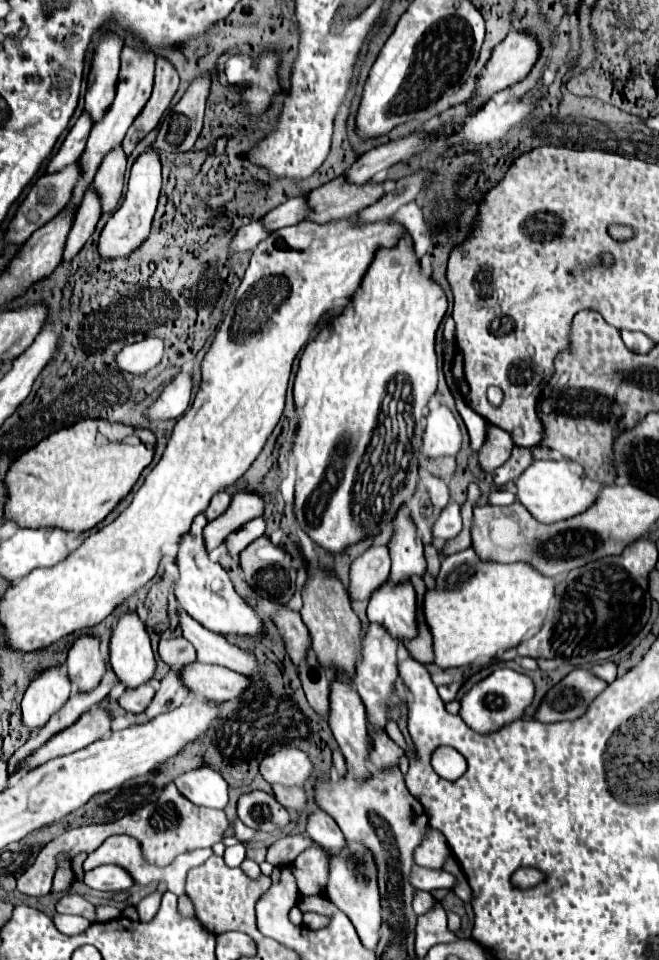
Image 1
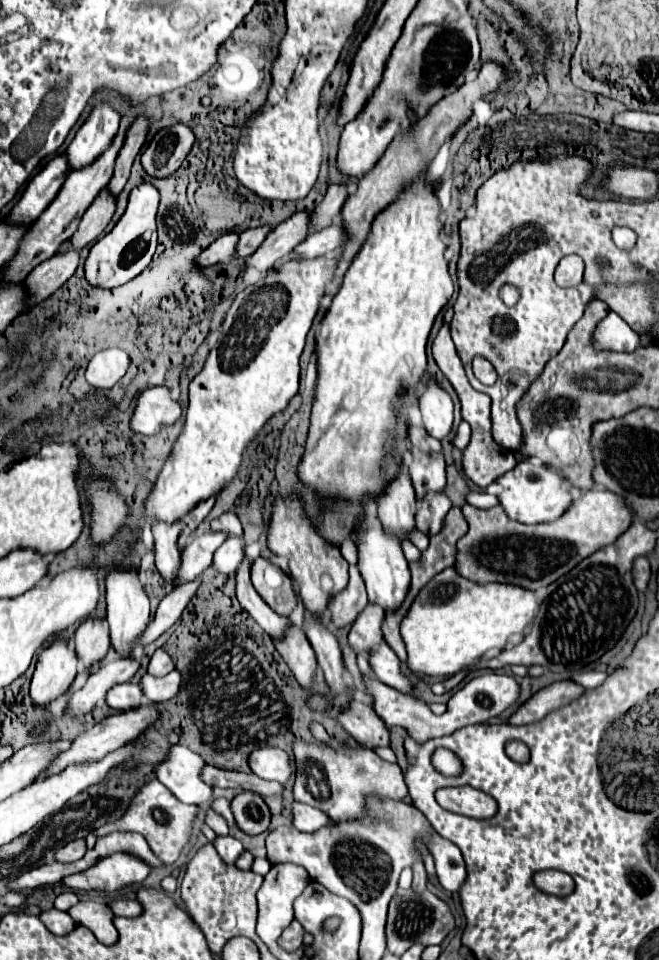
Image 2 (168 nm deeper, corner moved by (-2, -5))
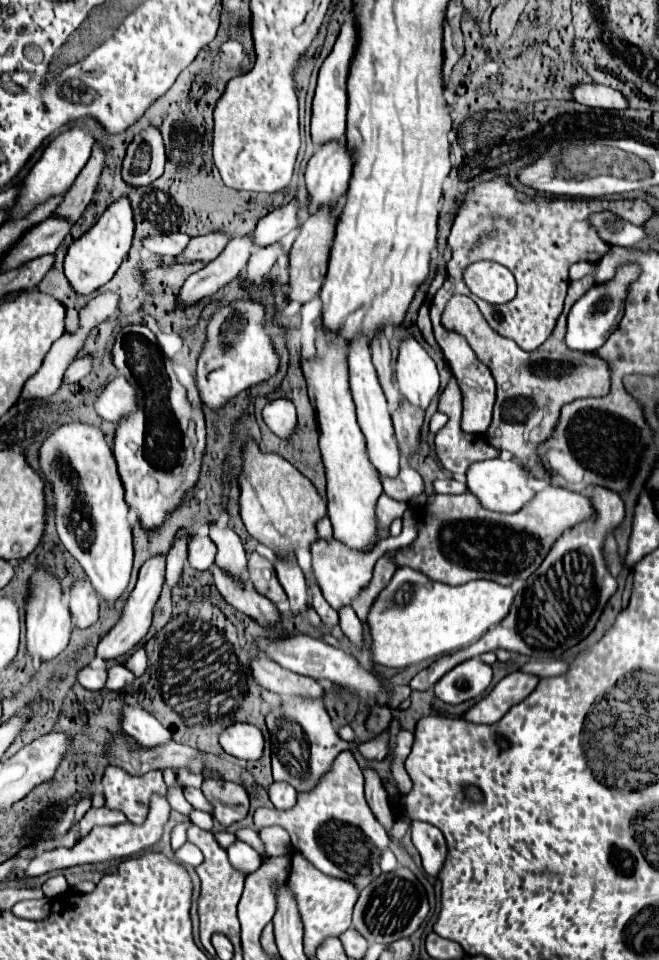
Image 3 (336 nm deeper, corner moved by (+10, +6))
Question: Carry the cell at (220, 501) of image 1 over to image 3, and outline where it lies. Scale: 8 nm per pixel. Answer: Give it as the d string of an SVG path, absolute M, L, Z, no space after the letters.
M216 522L208 524L210 538L218 546L216 554L216 566L222 568L228 576L234 576L234 580L242 582L242 572L246 568L246 552L242 548L240 536L232 528L220 528Z

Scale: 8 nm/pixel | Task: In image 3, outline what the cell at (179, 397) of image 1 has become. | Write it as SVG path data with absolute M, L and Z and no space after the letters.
M116 376L104 386L94 406L104 420L118 422L122 416L130 416L130 412L138 408L136 400L138 396L134 392L134 386L130 386L124 376Z

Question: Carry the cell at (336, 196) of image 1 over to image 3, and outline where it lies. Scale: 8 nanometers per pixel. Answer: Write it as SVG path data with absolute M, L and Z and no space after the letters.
M252 234L230 240L216 260L208 262L202 270L188 276L180 290L180 308L192 306L200 298L208 298L216 294L220 288L224 288L246 268L254 250L256 244Z

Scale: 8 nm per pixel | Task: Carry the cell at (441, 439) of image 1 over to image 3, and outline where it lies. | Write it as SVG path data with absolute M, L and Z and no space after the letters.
M408 338L400 344L400 356L396 362L396 384L404 398L422 410L426 410L438 396L440 376L436 364L414 338Z

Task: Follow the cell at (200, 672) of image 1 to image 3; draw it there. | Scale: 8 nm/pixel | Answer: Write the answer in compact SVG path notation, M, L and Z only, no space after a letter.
M116 664L108 670L108 682L106 688L108 690L122 690L124 686L132 684L136 680L136 676L124 666L124 664Z

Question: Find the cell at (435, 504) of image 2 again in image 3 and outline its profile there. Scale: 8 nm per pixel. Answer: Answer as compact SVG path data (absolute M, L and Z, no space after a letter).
M402 466L396 478L384 478L382 486L384 486L384 492L398 502L410 502L412 498L424 494L422 476L410 466Z

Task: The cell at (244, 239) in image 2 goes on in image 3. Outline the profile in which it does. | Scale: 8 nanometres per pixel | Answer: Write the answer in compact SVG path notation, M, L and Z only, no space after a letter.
M214 232L214 234L192 238L184 254L178 256L178 260L200 260L208 264L226 248L228 242L230 242L230 236L226 232L218 232L218 234Z

